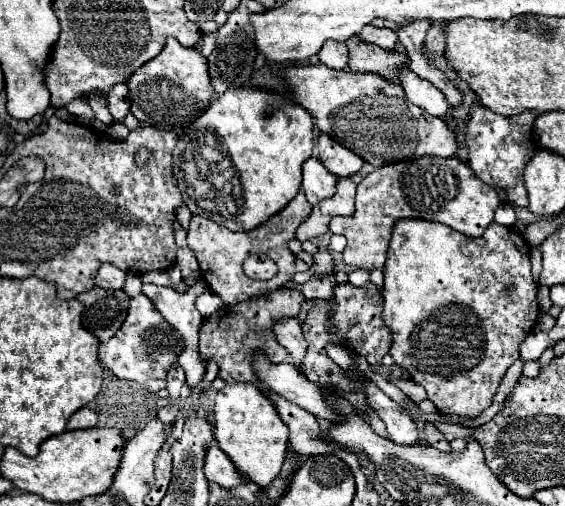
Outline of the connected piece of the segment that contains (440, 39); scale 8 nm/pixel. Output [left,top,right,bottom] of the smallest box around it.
[424,21,444,59]

